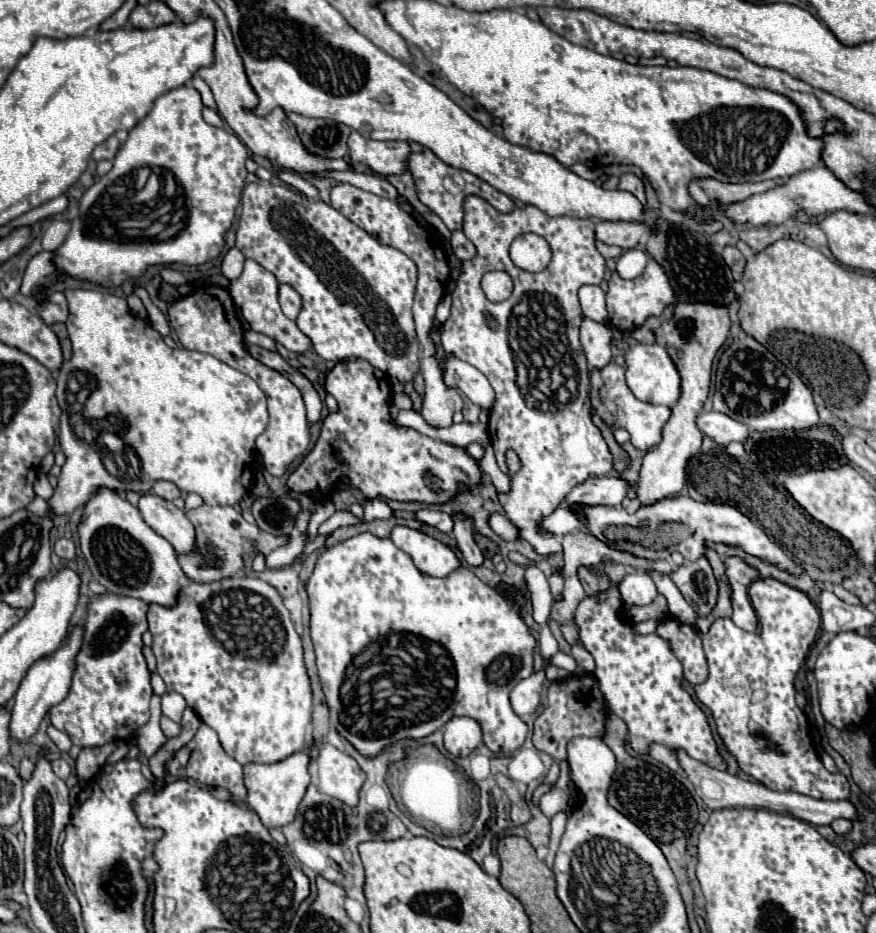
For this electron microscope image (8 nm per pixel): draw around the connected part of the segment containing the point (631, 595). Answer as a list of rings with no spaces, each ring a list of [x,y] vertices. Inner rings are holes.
[[[645,571],[625,575],[619,583],[619,591],[621,591],[623,603],[627,605],[647,605],[659,595],[651,575]]]

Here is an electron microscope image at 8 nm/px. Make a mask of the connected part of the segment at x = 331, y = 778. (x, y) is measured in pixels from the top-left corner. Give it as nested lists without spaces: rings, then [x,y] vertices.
[[[323,745],[317,757],[317,767],[319,767],[319,785],[317,785],[319,791],[351,807],[357,805],[365,773],[351,755],[335,749],[333,745]]]

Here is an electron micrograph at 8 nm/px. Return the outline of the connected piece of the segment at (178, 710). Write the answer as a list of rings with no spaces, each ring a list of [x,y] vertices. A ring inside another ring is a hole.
[[[165,693],[161,697],[161,705],[163,705],[163,715],[173,721],[181,721],[181,715],[187,707],[185,699],[179,693]]]

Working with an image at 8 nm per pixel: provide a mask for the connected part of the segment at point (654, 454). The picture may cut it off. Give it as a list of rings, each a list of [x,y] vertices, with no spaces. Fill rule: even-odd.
[[[679,303],[675,307],[673,319],[665,321],[657,331],[655,339],[659,345],[667,349],[671,355],[673,363],[679,369],[681,375],[681,397],[679,401],[671,407],[671,419],[663,427],[663,439],[661,443],[651,449],[641,467],[639,475],[639,489],[637,497],[641,503],[649,505],[655,503],[663,497],[673,497],[679,493],[685,485],[685,467],[687,461],[699,453],[703,433],[699,431],[695,419],[703,411],[703,405],[709,397],[709,385],[711,385],[711,367],[713,367],[713,357],[725,343],[729,335],[729,307],[725,305],[715,305],[715,303]]]

